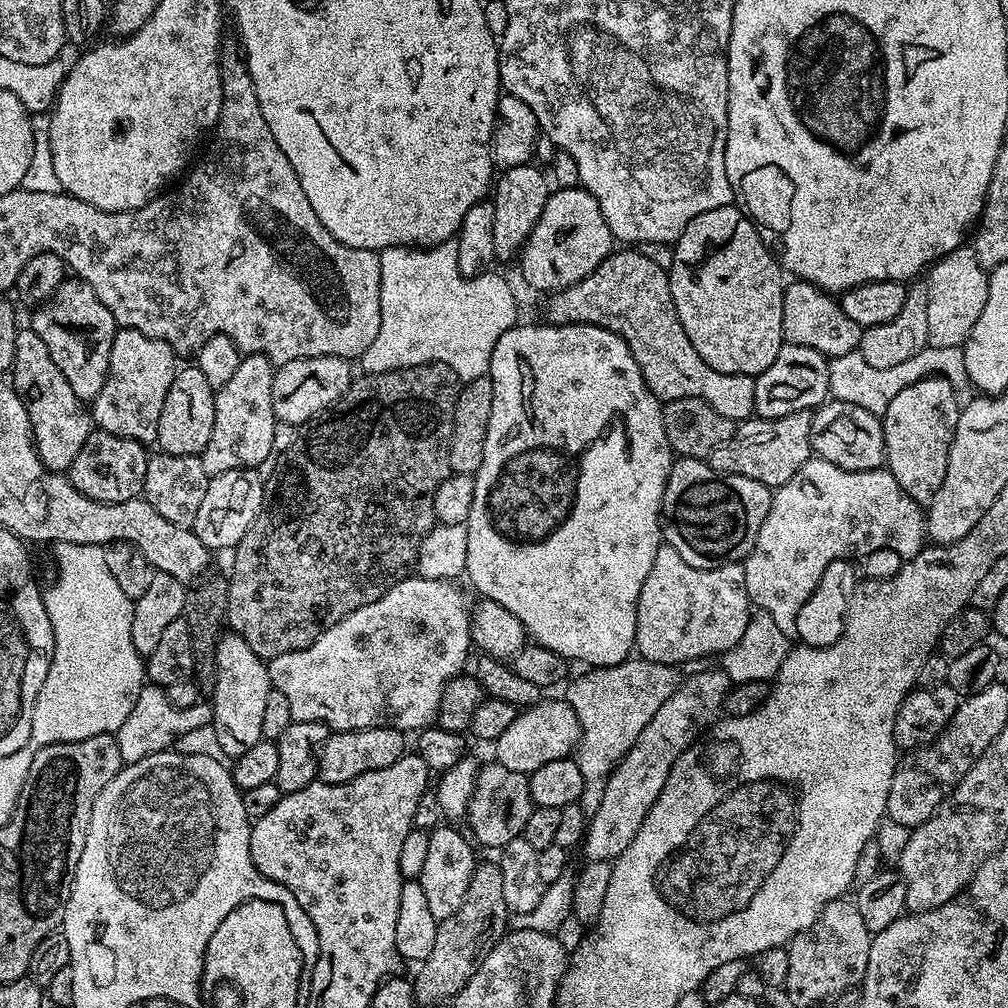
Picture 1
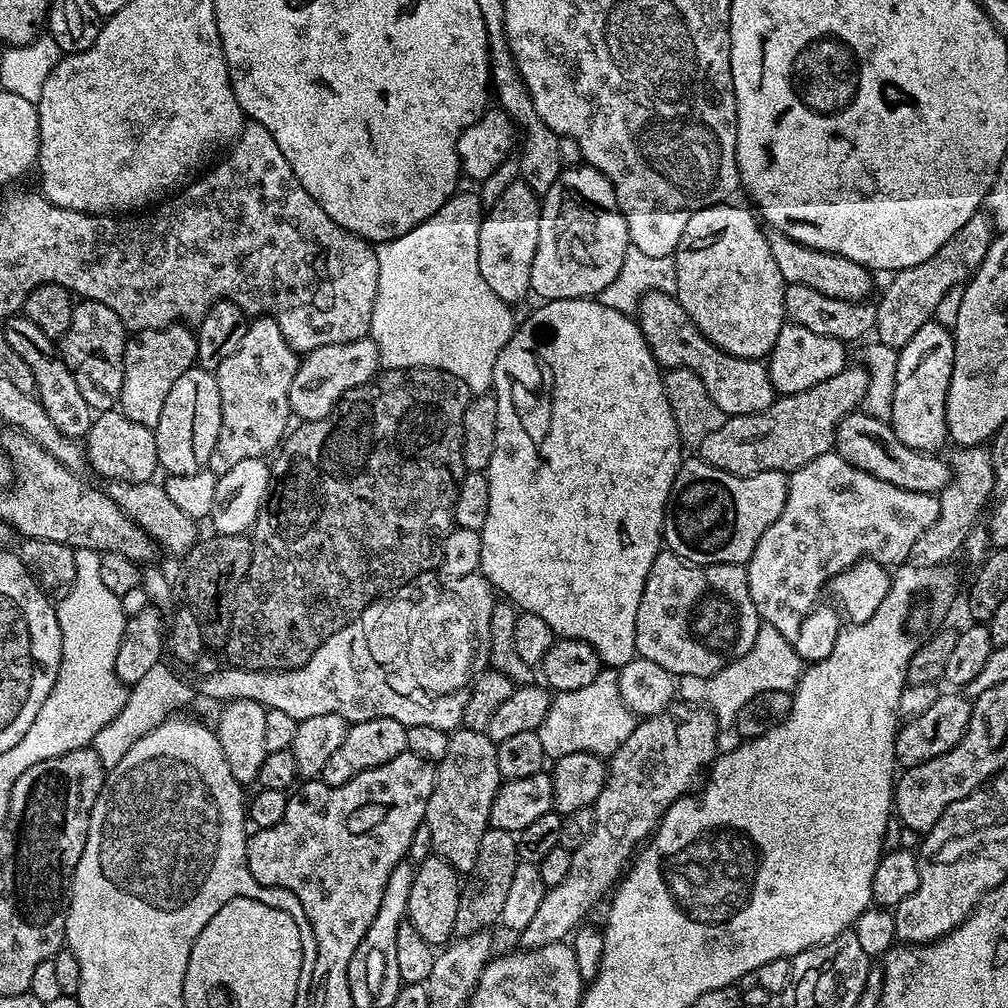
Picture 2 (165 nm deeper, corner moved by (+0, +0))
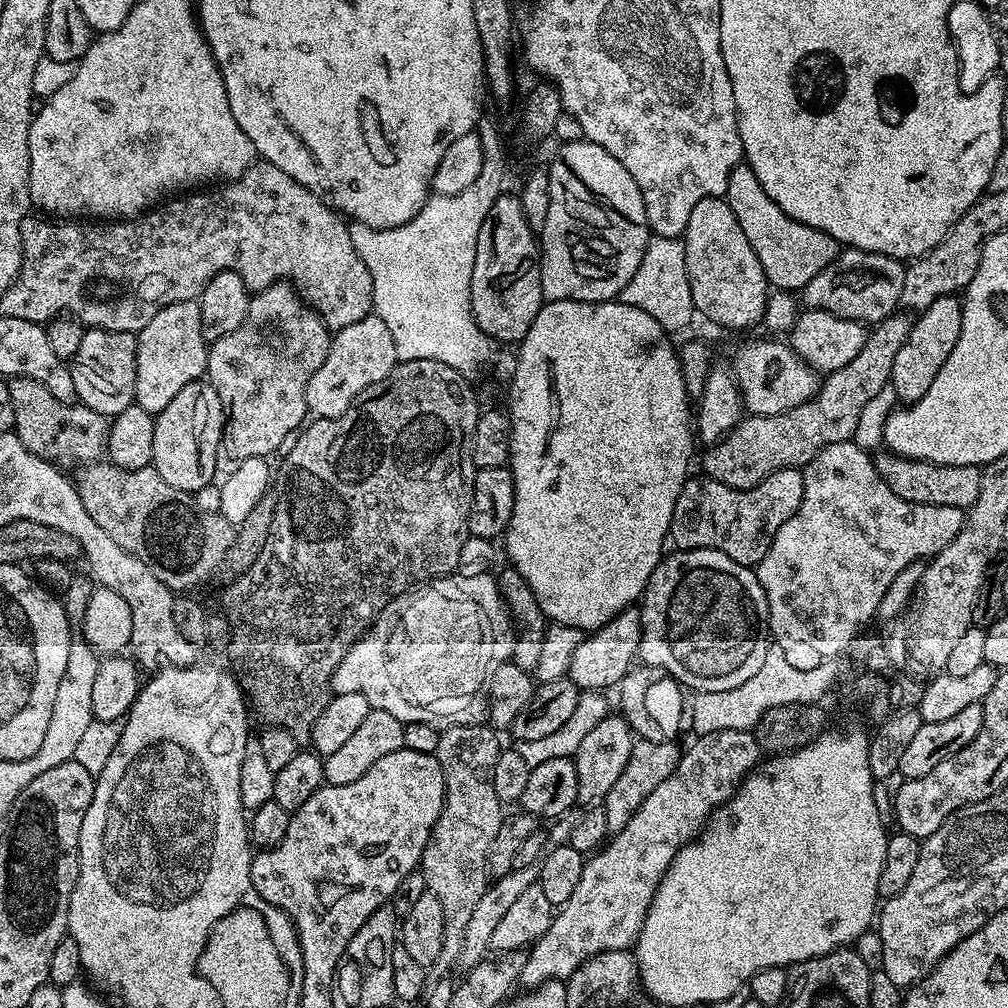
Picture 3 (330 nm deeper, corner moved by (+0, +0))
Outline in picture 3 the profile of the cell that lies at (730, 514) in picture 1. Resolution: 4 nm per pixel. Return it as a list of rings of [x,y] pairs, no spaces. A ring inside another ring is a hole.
[[[787,468],[786,470],[778,470],[774,474],[770,474],[770,478],[766,478],[762,482],[758,482],[758,486],[753,488],[731,488],[717,480],[711,480],[710,477],[697,474],[685,480],[682,490],[678,494],[678,502],[674,502],[674,514],[672,515],[672,527],[670,529],[671,543],[676,543],[675,547],[680,550],[690,548],[709,548],[710,550],[718,550],[722,554],[726,554],[730,558],[734,558],[734,562],[739,564],[747,564],[755,566],[759,564],[763,558],[772,549],[772,539],[774,534],[778,534],[778,530],[782,526],[782,522],[786,522],[786,518],[790,518],[798,510],[798,506],[802,502],[802,490],[804,489],[804,473],[799,468]]]

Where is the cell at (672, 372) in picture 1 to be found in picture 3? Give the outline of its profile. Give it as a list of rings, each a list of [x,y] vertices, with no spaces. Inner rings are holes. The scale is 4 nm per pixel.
[[[758,340],[754,344],[744,344],[736,352],[730,363],[731,371],[736,377],[740,394],[744,397],[745,409],[754,416],[773,416],[786,410],[794,410],[794,406],[802,406],[820,388],[821,377],[806,361],[801,360],[797,352],[793,352],[787,343],[779,344],[776,340]]]

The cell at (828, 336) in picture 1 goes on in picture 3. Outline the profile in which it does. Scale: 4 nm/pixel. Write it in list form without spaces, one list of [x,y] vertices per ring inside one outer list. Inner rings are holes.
[[[845,247],[822,274],[814,274],[802,289],[805,309],[826,310],[838,318],[857,320],[865,326],[875,326],[901,307],[905,265],[893,256]]]

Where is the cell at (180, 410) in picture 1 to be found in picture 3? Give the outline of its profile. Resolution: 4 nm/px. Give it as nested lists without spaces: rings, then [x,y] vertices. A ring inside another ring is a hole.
[[[201,378],[191,380],[186,386],[182,386],[180,393],[166,406],[166,410],[155,413],[154,419],[154,454],[152,455],[151,467],[162,474],[165,482],[175,486],[183,492],[198,493],[207,484],[217,479],[216,455],[218,454],[218,442],[224,433],[225,418],[224,403],[218,398],[214,386],[208,383],[207,379]]]

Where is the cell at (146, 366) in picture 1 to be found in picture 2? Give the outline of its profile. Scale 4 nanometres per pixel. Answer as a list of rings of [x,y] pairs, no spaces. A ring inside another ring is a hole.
[[[183,323],[168,324],[165,328],[151,328],[142,330],[127,337],[124,346],[124,373],[122,374],[122,390],[120,391],[119,411],[126,414],[132,422],[155,429],[158,418],[162,418],[162,406],[166,406],[166,397],[170,389],[186,370],[196,364],[196,334],[191,327]]]

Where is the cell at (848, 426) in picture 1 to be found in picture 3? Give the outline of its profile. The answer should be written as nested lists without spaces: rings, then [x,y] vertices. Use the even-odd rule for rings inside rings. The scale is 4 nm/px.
[[[887,450],[875,457],[878,474],[906,502],[929,504],[930,506],[954,506],[965,510],[978,502],[978,492],[982,490],[982,471],[977,465],[942,466],[931,464],[928,460],[911,460],[905,456],[896,456]]]

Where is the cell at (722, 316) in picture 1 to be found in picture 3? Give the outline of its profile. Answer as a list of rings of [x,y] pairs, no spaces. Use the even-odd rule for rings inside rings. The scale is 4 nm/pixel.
[[[719,196],[702,198],[702,202],[690,210],[690,222],[686,222],[682,239],[695,311],[724,328],[752,328],[756,323],[759,325],[763,321],[764,311],[768,309],[770,285],[762,270],[762,262],[758,262],[758,254],[754,254],[754,246],[746,242],[746,234],[742,234],[742,226],[738,226],[738,218],[734,218],[734,210],[730,210],[727,199]]]

